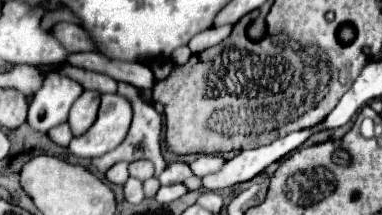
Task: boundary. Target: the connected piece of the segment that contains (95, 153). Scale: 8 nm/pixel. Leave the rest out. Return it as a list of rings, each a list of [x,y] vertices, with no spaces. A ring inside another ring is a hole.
[[[102,95],[98,119],[80,137],[74,137],[68,145],[70,155],[78,159],[94,159],[116,149],[124,141],[132,121],[130,103],[120,95]]]

